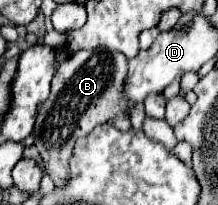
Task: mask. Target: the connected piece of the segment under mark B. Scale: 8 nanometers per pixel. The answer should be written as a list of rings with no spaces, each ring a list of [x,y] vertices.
[[[96,48],[74,52],[54,74],[52,90],[48,100],[40,106],[36,124],[34,124],[34,144],[42,156],[44,168],[48,174],[70,174],[70,158],[74,142],[94,126],[108,122],[126,108],[122,96],[122,82],[126,76],[128,58],[122,52]]]

